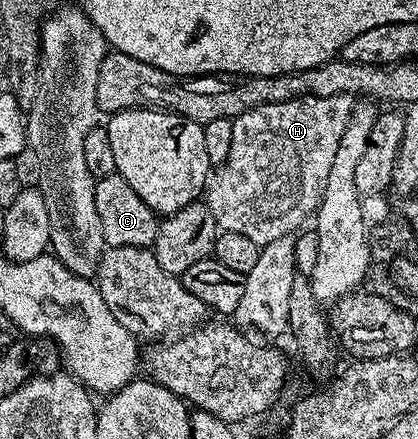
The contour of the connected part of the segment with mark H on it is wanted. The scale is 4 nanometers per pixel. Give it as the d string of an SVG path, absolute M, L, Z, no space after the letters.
M302 95L299 99L257 105L235 116L231 125L233 145L229 145L229 157L214 172L205 188L205 202L209 213L213 213L216 228L229 233L242 233L249 237L249 241L260 245L300 228L302 219L307 215L307 199L315 201L323 194L329 177L329 165L333 165L341 133L345 133L352 110L353 99L349 95Z

